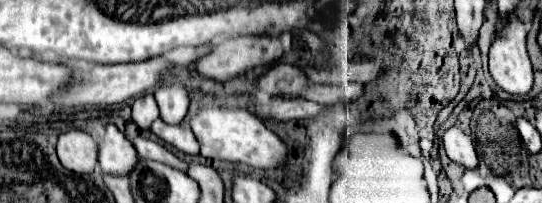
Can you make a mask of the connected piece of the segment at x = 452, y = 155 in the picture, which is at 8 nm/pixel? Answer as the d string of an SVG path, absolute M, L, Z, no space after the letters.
M449 127L445 131L443 147L445 147L445 153L451 161L455 161L463 167L475 167L477 165L477 153L475 153L473 141L459 127Z

